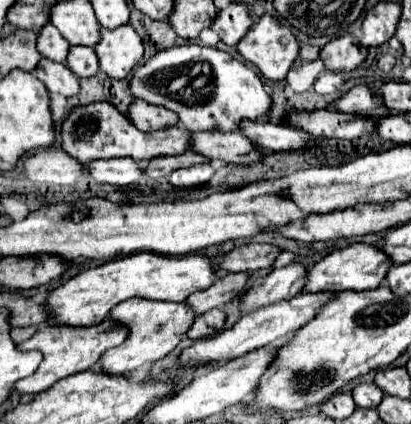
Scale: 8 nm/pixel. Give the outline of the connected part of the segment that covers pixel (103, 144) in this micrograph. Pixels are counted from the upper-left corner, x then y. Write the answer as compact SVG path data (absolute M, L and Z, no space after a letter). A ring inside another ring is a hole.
M91 103L85 107L75 107L61 129L63 149L79 159L81 163L95 159L131 157L135 161L149 161L155 157L179 155L191 149L191 133L183 127L169 127L153 133L139 131L125 115L121 115L111 103Z

